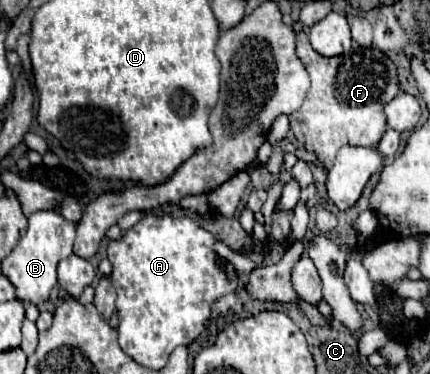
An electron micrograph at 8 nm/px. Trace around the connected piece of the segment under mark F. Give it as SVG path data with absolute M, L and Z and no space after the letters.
M305 32L297 34L297 56L311 76L311 88L297 112L289 116L295 138L331 168L341 146L375 148L387 130L383 106L401 94L395 62L377 48L357 48L343 56L325 58L315 52Z

